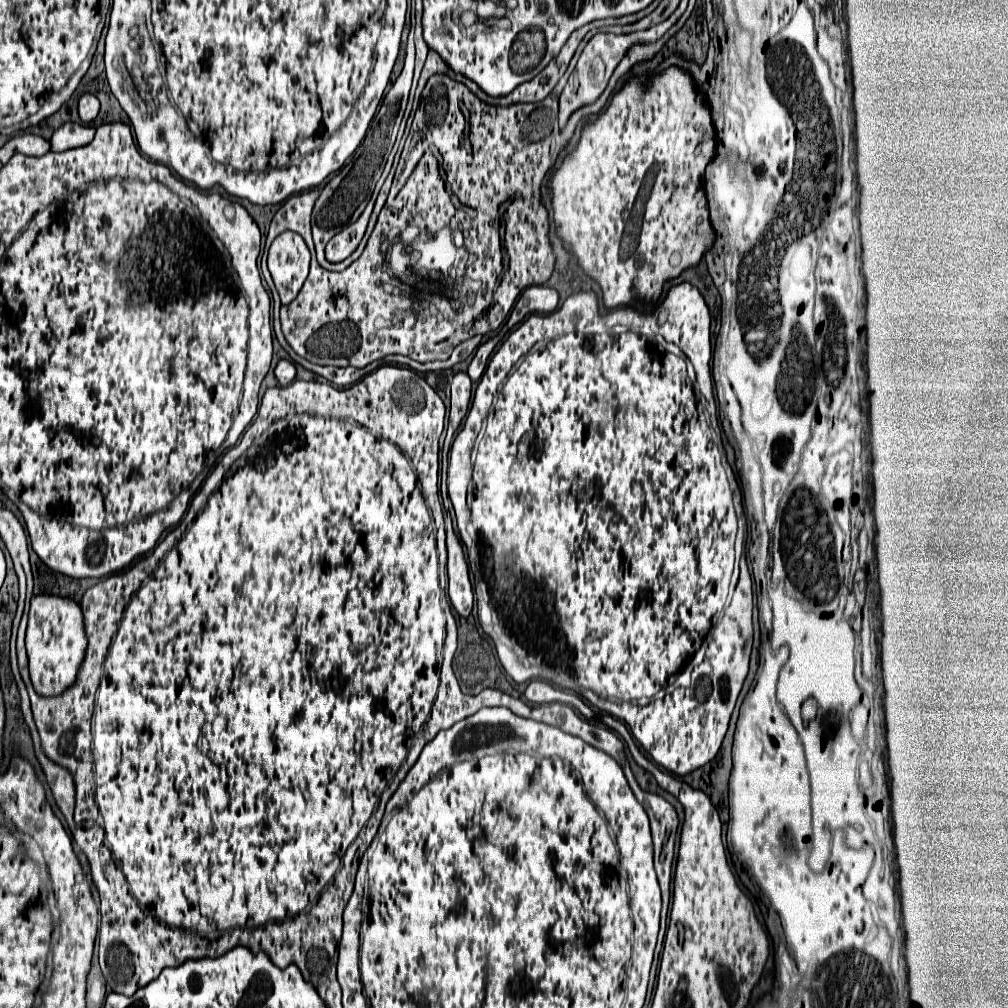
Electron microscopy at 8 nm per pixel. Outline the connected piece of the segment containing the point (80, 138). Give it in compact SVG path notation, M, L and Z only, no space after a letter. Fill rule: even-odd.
M65 122L63 126L59 126L53 136L51 136L51 150L53 152L63 152L75 146L85 146L93 140L95 136L95 128L93 126L85 126L85 124L75 124L75 122Z

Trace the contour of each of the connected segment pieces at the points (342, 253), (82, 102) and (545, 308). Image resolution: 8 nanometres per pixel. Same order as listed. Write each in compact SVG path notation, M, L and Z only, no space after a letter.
M365 210L359 220L355 220L355 224L349 224L347 228L343 228L343 232L339 232L337 236L331 238L331 242L327 242L325 254L329 262L341 262L345 260L349 254L355 252L355 248L359 246L365 230L367 230L367 222L369 222L371 210Z
M83 94L79 98L79 118L89 124L99 114L99 100L93 94Z
M529 286L515 302L511 316L503 326L503 332L513 328L515 324L523 322L523 318L527 318L533 312L553 312L557 308L557 304L559 304L557 290L553 290L549 286Z

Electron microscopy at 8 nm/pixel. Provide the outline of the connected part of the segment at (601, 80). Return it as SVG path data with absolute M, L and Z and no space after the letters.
M677 10L675 14L671 14L661 24L655 24L655 26L651 26L647 30L637 30L637 32L631 32L631 34L619 34L619 36L617 34L595 34L587 42L587 46L583 48L583 52L579 56L579 62L577 62L577 68L575 68L575 74L573 74L573 78L569 78L569 86L565 86L563 92L561 92L561 96L559 96L559 126L563 128L573 110L581 108L583 104L593 102L595 96L599 96L599 92L605 90L607 80L611 78L615 66L625 56L625 52L629 50L629 46L639 44L639 42L655 42L655 40L659 40L665 34L665 30L679 18L679 14L681 14L681 10Z

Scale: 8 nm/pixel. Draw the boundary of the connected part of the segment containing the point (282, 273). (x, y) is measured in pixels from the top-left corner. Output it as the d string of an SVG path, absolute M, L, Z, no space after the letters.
M297 232L279 234L267 256L267 266L273 276L281 304L289 304L301 290L309 274L309 248Z

